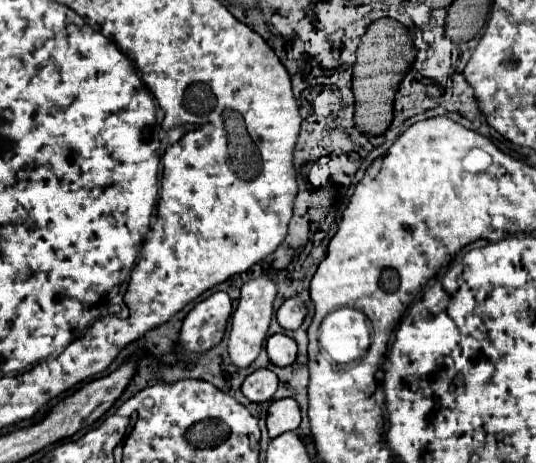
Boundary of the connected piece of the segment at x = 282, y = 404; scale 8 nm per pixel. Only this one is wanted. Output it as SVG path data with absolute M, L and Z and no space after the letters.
M290 397L272 401L272 405L268 409L266 425L268 425L268 433L270 433L272 439L276 435L286 433L286 431L298 429L298 425L300 425L300 407L298 407L298 403Z

